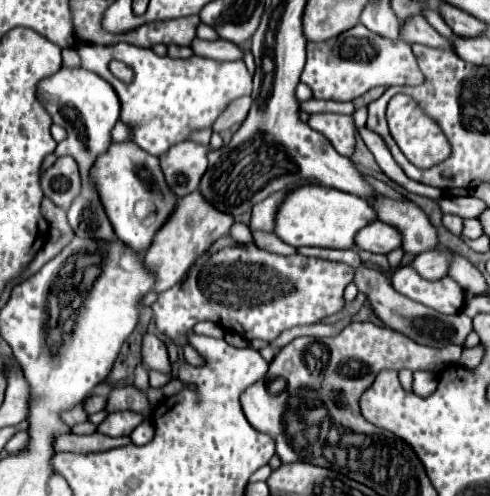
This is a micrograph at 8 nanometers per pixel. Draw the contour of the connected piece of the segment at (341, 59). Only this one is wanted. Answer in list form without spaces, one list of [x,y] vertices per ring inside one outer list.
[[[356,25],[328,41],[310,41],[306,45],[308,59],[302,71],[302,83],[306,83],[316,99],[354,101],[372,87],[384,85],[420,85],[424,75],[416,65],[416,57],[404,41],[384,41],[370,33],[364,25]]]

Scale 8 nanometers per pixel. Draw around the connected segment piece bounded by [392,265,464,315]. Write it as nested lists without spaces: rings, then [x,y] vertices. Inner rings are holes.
[[[404,265],[392,273],[392,285],[408,299],[418,301],[444,315],[458,313],[464,305],[464,291],[450,277],[428,281],[422,279],[410,265]]]

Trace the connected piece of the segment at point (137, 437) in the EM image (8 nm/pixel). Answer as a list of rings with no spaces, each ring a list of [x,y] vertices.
[[[150,421],[140,423],[140,425],[132,431],[132,435],[130,435],[130,439],[132,439],[134,445],[146,445],[146,443],[152,441],[152,437],[154,437],[154,427],[152,427]]]

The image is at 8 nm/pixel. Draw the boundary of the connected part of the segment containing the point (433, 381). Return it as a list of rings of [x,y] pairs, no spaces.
[[[416,371],[414,373],[414,393],[420,397],[428,397],[438,387],[438,379],[430,371]]]

